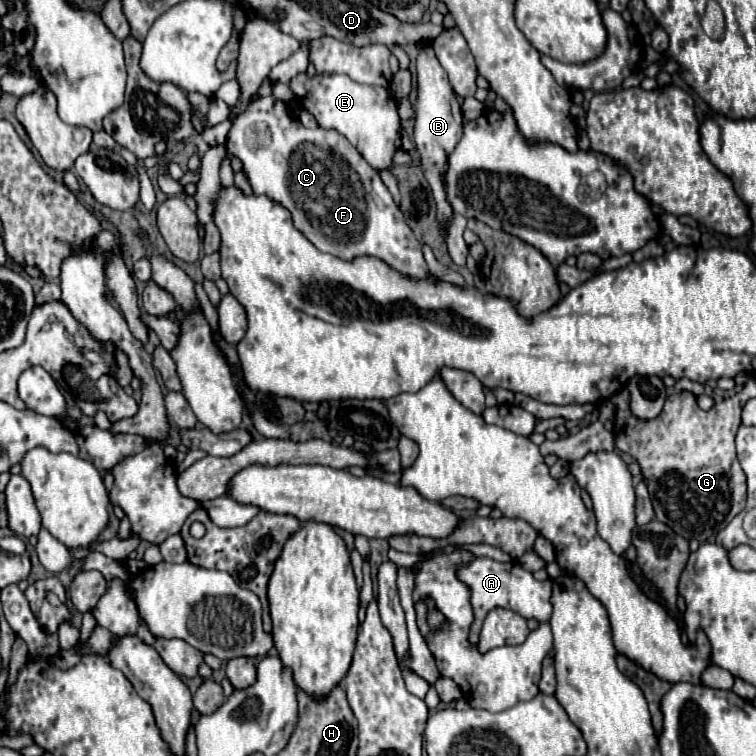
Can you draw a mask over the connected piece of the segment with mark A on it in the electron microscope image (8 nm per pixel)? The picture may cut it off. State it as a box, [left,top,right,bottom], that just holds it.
[456,557,552,645]

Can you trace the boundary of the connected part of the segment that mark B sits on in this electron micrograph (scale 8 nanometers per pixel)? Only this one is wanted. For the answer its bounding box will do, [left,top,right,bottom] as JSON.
[414,43,462,233]

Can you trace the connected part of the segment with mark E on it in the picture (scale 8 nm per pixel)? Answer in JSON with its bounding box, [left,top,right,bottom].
[290,73,400,171]

